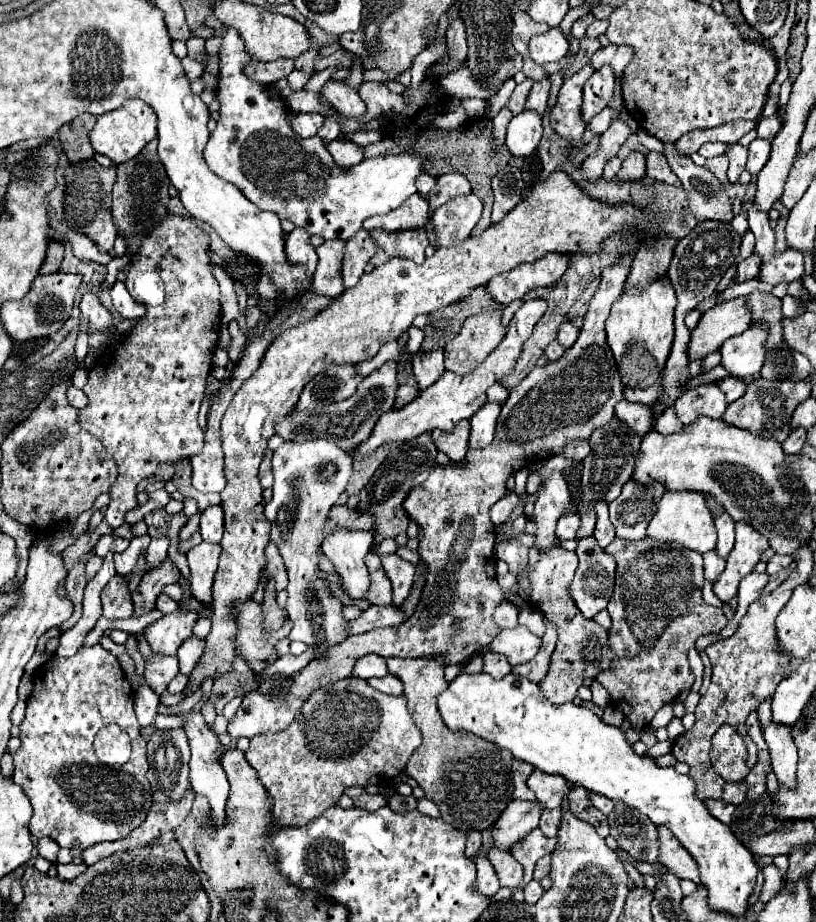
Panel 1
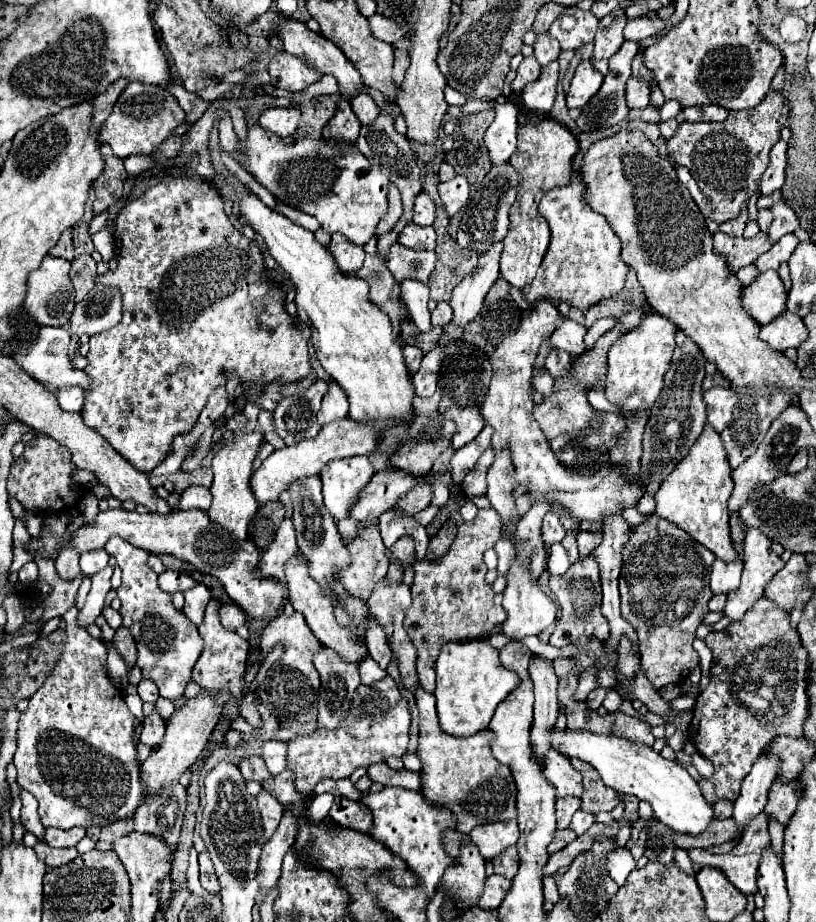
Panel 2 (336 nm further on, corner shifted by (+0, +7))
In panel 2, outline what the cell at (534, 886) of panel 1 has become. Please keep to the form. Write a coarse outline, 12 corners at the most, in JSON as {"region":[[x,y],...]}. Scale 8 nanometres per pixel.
{"region":[[552,876],[544,880],[546,900],[554,904],[560,900],[556,880]]}

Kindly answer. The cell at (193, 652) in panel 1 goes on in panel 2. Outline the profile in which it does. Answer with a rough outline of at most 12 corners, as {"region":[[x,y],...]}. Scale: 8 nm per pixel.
{"region":[[198,584],[184,592],[182,612],[198,626],[212,600],[210,590]]}

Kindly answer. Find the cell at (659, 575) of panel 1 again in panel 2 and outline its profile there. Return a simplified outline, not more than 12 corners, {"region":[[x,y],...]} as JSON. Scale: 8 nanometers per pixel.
{"region":[[656,514],[626,548],[622,616],[654,688],[698,666],[716,556]]}

